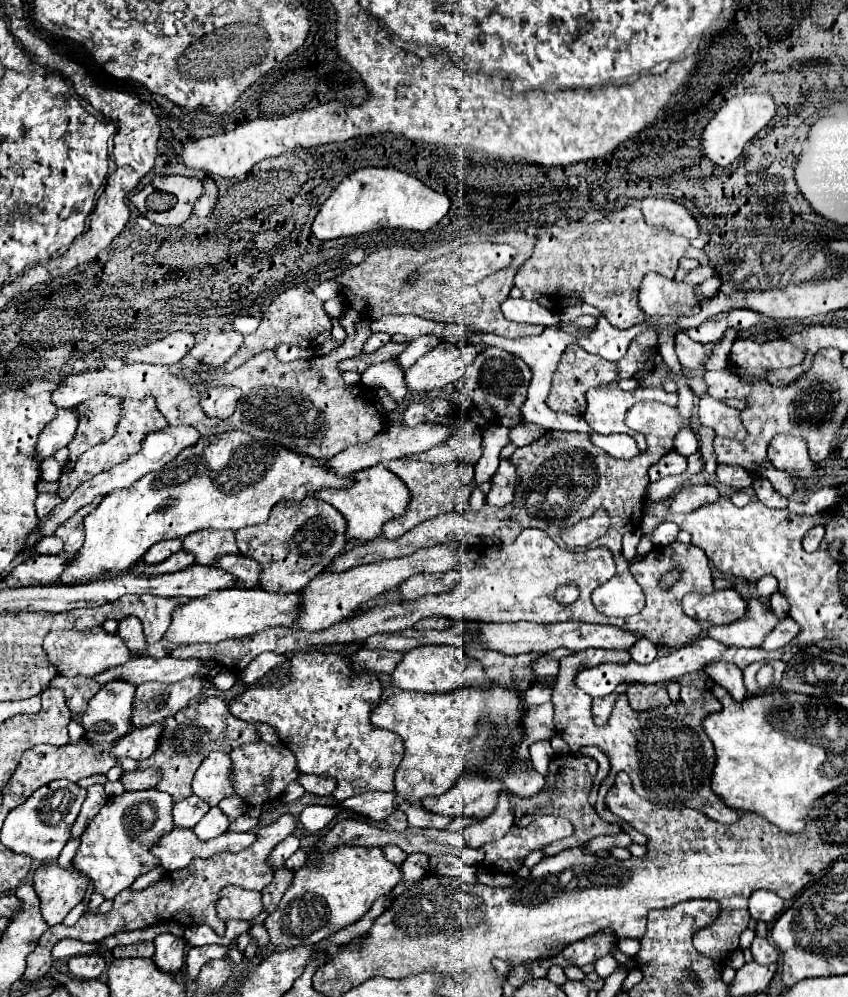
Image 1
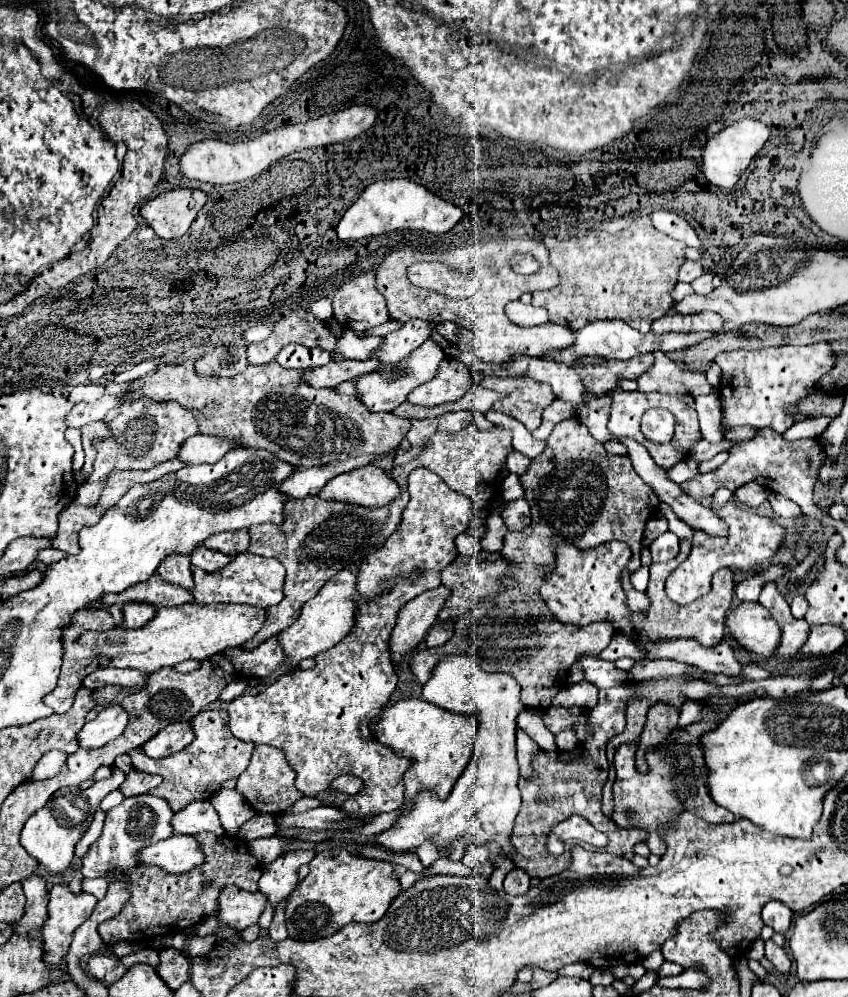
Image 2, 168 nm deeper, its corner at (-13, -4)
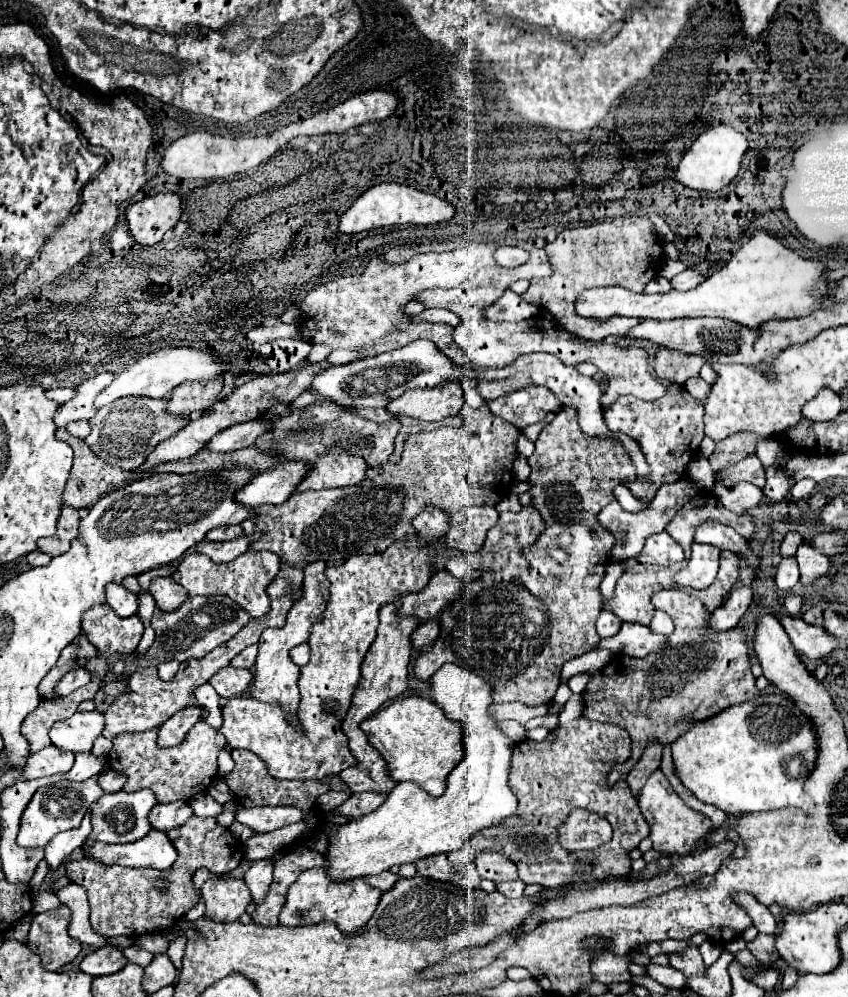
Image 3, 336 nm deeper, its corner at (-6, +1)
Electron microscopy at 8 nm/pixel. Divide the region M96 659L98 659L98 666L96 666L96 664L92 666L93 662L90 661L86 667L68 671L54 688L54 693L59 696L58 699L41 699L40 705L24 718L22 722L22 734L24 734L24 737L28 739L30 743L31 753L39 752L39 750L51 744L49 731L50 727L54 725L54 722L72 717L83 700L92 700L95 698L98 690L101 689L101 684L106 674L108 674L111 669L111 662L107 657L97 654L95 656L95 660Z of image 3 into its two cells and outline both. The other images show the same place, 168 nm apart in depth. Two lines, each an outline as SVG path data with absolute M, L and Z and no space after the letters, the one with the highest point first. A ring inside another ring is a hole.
M97 654L96 659L98 659L98 666L96 664L92 666L92 661L88 662L88 666L86 666L88 673L91 674L90 683L78 688L74 693L58 697L58 699L41 699L40 705L24 718L22 734L30 743L31 753L39 752L51 744L49 731L54 722L72 717L83 700L95 698L106 674L111 669L111 662L107 657Z
M86 667L70 670L56 684L54 693L59 697L67 696L67 694L74 693L78 688L90 683L90 680L91 674L88 673Z

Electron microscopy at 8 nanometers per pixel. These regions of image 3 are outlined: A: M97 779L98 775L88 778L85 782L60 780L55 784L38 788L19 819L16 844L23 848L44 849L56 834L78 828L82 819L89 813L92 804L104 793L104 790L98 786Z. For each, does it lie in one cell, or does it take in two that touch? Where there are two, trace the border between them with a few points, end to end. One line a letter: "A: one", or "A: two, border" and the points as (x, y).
A: one

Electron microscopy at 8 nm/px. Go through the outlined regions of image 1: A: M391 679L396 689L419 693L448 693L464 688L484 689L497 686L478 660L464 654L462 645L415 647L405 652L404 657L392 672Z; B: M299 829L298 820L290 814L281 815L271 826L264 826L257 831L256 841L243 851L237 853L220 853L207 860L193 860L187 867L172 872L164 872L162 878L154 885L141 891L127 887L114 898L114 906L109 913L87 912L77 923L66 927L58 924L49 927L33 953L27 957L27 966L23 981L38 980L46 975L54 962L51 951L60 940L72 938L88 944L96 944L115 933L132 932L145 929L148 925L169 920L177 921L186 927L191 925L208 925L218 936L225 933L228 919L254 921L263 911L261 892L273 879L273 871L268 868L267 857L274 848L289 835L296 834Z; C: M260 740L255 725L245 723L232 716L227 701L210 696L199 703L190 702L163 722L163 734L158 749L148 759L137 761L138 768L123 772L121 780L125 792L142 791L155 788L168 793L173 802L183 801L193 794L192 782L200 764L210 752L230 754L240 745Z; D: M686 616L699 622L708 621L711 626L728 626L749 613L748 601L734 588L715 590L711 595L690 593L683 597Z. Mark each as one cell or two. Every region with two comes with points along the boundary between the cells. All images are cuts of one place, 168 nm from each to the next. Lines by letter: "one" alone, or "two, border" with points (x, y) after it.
A: one
B: two, border (260, 892), (237, 885), (224, 886), (217, 894), (214, 905), (217, 916), (224, 921)
C: two, border (138, 768), (155, 768), (160, 773), (160, 778), (155, 788)
D: one

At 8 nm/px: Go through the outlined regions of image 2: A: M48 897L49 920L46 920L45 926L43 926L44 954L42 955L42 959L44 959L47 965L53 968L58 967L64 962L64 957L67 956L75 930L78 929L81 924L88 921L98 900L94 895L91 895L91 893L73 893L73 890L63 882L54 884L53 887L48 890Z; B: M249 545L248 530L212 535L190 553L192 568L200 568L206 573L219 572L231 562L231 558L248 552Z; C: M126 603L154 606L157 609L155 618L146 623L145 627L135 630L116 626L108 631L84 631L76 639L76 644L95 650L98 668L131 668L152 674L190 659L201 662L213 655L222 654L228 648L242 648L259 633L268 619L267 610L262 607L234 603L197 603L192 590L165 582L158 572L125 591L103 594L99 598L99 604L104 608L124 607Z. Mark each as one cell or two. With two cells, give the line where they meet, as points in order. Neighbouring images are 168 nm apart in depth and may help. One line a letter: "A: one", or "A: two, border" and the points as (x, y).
A: one
B: two, border (201, 544), (228, 554), (231, 557)
C: two, border (194, 602), (161, 606), (157, 609)

